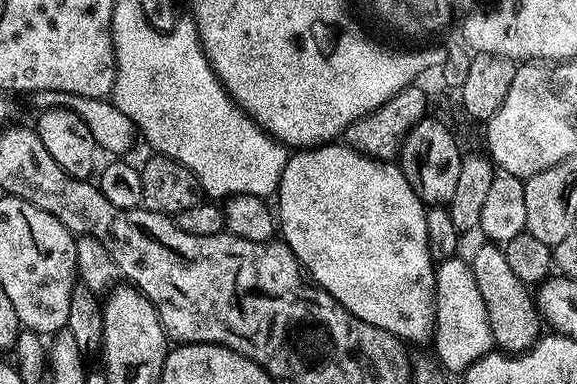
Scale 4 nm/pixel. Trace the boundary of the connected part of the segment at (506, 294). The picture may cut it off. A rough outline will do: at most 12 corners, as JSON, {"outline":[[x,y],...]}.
{"outline":[[485,245],[470,265],[492,341],[522,354],[542,334],[529,287],[503,249]]}

